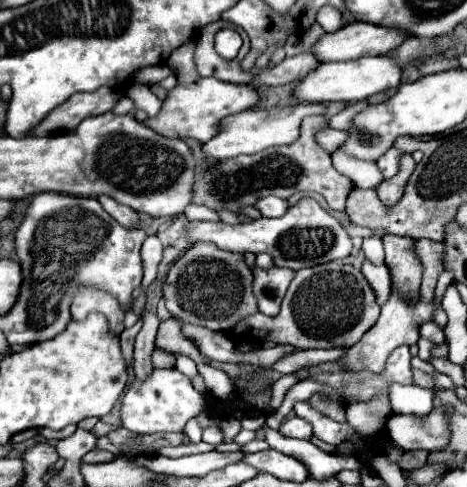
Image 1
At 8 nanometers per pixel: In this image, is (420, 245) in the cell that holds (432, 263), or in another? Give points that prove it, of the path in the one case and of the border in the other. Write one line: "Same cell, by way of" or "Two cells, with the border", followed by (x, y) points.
Same cell, by way of (425, 253)

